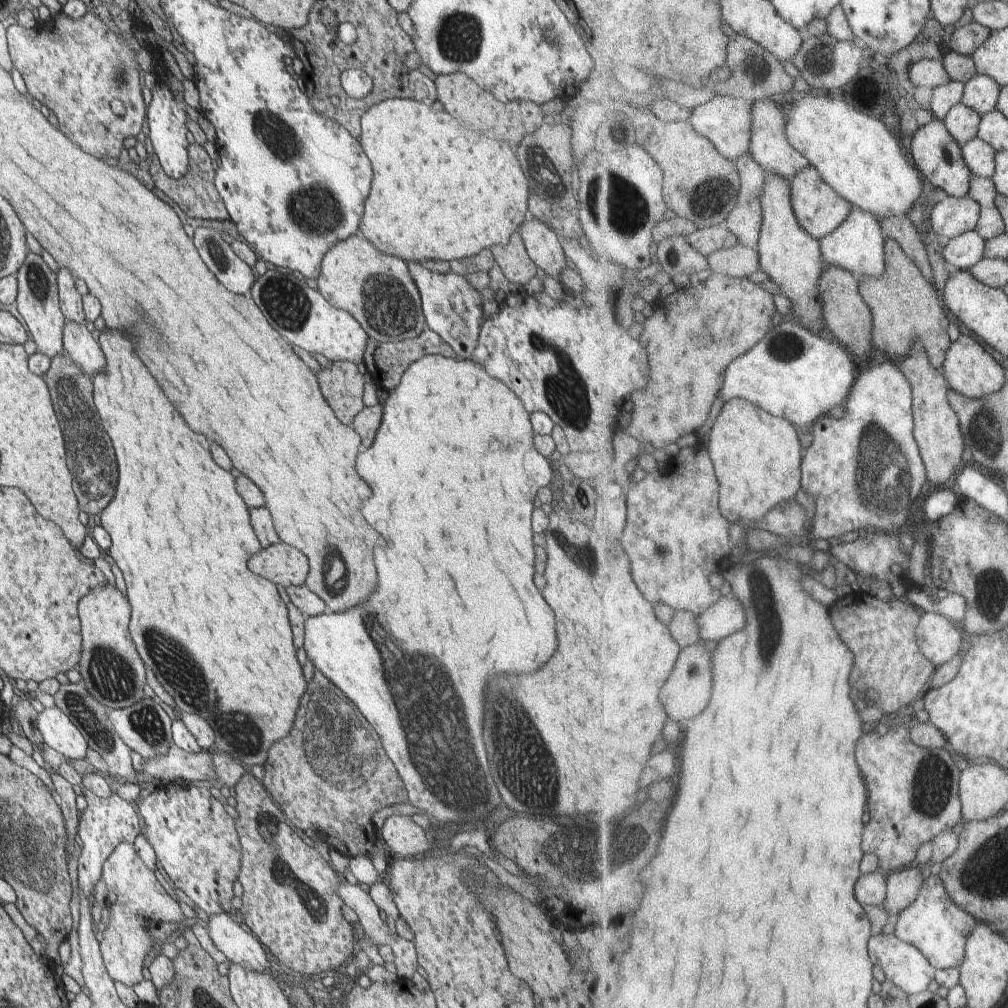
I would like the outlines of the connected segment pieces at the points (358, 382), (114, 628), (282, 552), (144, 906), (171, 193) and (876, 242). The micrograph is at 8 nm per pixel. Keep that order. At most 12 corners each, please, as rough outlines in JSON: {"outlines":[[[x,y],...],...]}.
{"outlines":[[[350,361],[314,372],[326,402],[350,426],[365,407],[364,375]],[[106,583],[79,600],[76,668],[106,711],[146,696],[131,606]],[[282,542],[248,559],[276,586],[304,585],[306,555]],[[134,844],[104,863],[110,924],[99,942],[110,978],[133,987],[149,926],[186,917]],[[190,140],[181,179],[153,168],[158,188],[190,218],[230,220],[204,148]],[[856,207],[822,239],[830,265],[862,276],[888,270],[888,232]]]}

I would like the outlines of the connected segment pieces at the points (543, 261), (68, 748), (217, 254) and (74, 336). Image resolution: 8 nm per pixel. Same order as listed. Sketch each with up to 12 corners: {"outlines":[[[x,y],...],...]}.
{"outlines":[[[531,216],[518,232],[535,265],[562,284],[565,243]],[[44,708],[34,725],[49,747],[72,760],[88,743],[66,713]],[[196,227],[194,246],[210,272],[246,294],[252,268],[221,232]],[[66,320],[63,347],[90,378],[105,369],[100,343],[85,325]]]}

